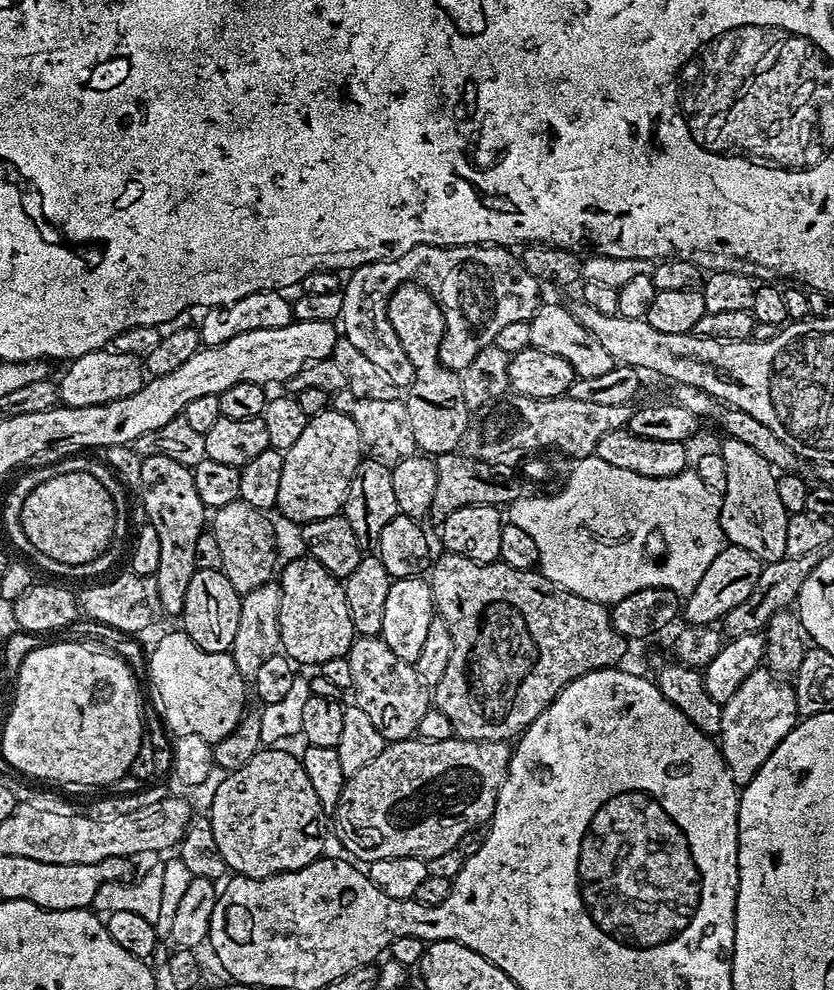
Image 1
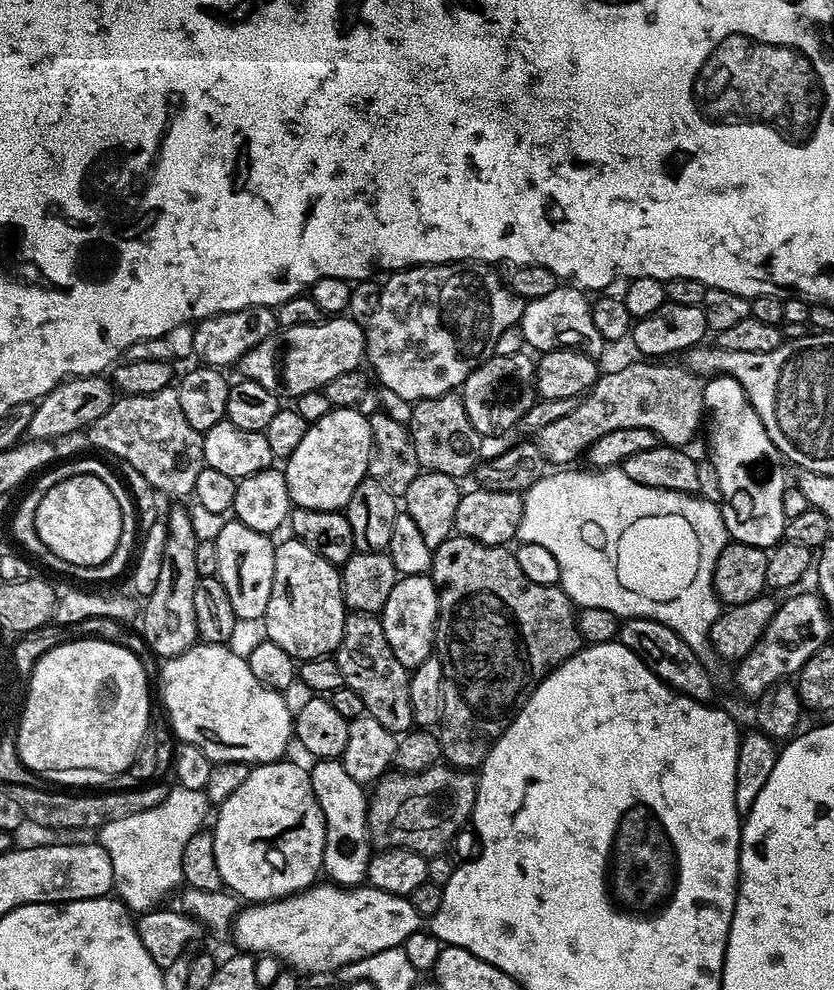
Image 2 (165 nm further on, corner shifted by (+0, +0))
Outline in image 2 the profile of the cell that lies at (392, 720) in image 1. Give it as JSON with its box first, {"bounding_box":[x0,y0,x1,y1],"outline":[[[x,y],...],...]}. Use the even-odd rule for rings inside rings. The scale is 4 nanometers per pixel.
{"bounding_box":[334,611,413,734],"outline":[[[349,611],[344,618],[342,642],[334,653],[334,659],[342,670],[342,678],[350,690],[362,698],[364,710],[386,730],[403,734],[413,727],[412,707],[410,706],[409,669],[394,658],[390,642],[386,642],[386,630],[379,615],[367,612]]]}

